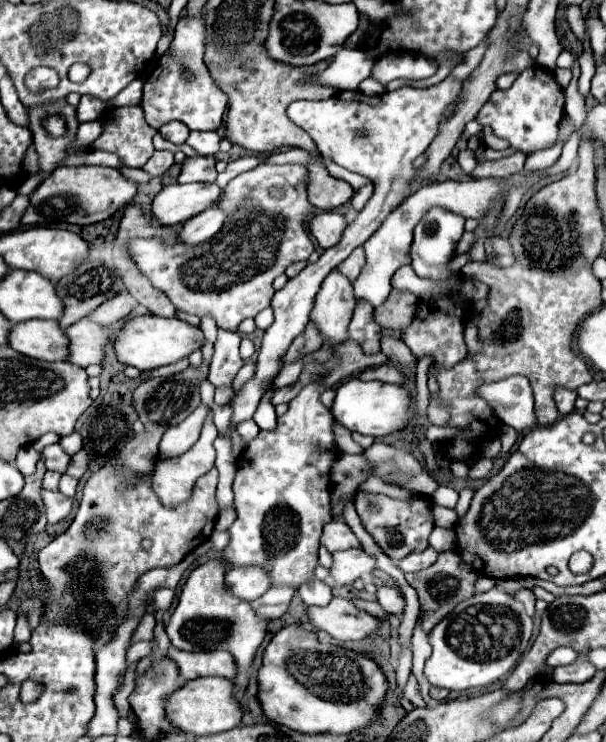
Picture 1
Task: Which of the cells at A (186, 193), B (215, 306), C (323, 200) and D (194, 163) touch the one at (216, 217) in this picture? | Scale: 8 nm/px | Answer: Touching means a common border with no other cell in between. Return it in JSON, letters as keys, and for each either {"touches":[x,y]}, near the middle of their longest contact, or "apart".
{"A":{"touches":[197,214]},"B":{"touches":[204,241]},"C":"apart","D":"apart"}

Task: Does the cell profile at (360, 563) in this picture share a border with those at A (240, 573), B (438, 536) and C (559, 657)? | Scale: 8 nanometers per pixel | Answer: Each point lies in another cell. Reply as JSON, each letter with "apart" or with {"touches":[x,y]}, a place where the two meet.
{"A":"apart","B":"apart","C":"apart"}

